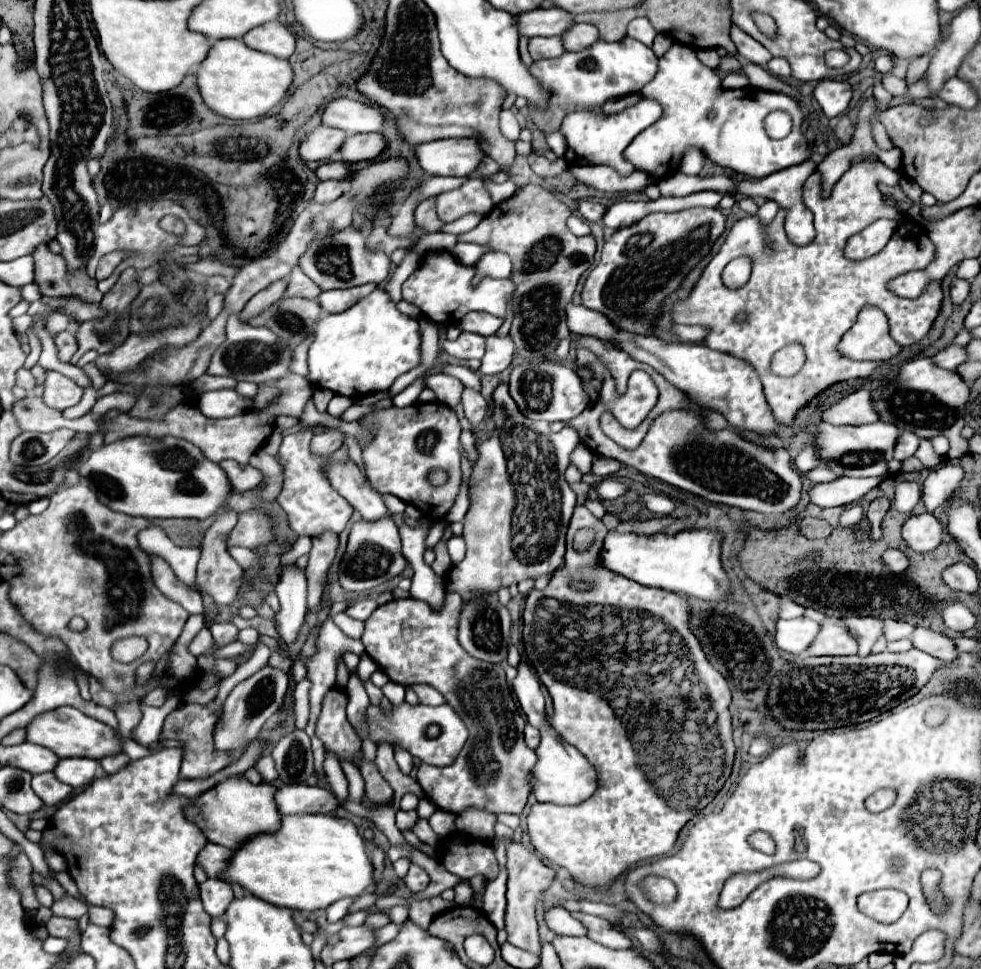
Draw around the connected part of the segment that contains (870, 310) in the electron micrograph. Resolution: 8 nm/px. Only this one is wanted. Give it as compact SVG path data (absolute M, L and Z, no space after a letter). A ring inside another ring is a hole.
M862 307L858 321L838 343L838 353L852 361L882 361L900 351L900 345L890 337L888 317L878 307Z

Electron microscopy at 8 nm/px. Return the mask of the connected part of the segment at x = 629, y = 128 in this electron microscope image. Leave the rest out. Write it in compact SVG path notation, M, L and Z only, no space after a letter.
M642 97L642 101L638 105L634 105L630 111L622 111L618 115L594 115L588 111L576 111L576 113L568 113L560 125L562 135L566 137L568 149L566 149L566 161L570 165L578 165L578 163L588 163L588 165L610 165L614 167L620 175L630 175L634 171L634 165L628 163L628 159L624 157L624 149L630 145L630 141L644 131L646 127L650 127L658 117L662 115L662 109L658 103Z

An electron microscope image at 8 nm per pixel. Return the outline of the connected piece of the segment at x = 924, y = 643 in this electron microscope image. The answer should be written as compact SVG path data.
M916 627L914 629L914 635L912 635L912 645L920 651L926 651L930 653L932 657L948 663L956 657L956 649L952 645L952 641L942 635L942 633L934 633L930 629L922 629L922 627Z

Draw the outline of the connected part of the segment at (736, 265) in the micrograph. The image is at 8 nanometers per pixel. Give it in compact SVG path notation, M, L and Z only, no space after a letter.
M738 257L730 261L722 273L722 281L728 289L740 289L748 283L752 269L752 262L748 257Z

